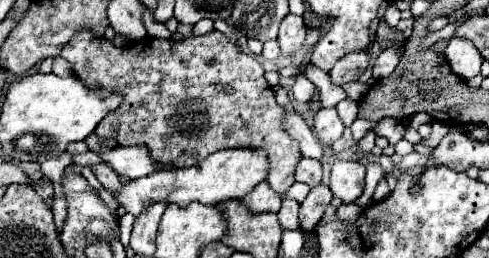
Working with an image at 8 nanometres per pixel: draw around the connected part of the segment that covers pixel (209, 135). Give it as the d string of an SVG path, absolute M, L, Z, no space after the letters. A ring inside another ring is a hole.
M81 30L63 46L61 56L71 64L73 74L81 78L87 88L123 96L119 110L109 112L107 118L97 124L95 134L99 138L113 138L121 146L147 146L155 162L171 168L193 166L223 148L265 150L269 158L269 186L275 192L285 192L295 182L293 172L301 152L297 142L281 128L281 106L275 102L271 86L263 78L263 68L253 56L241 52L223 32L211 30L181 42L173 38L143 38L125 48L117 48L111 40Z

